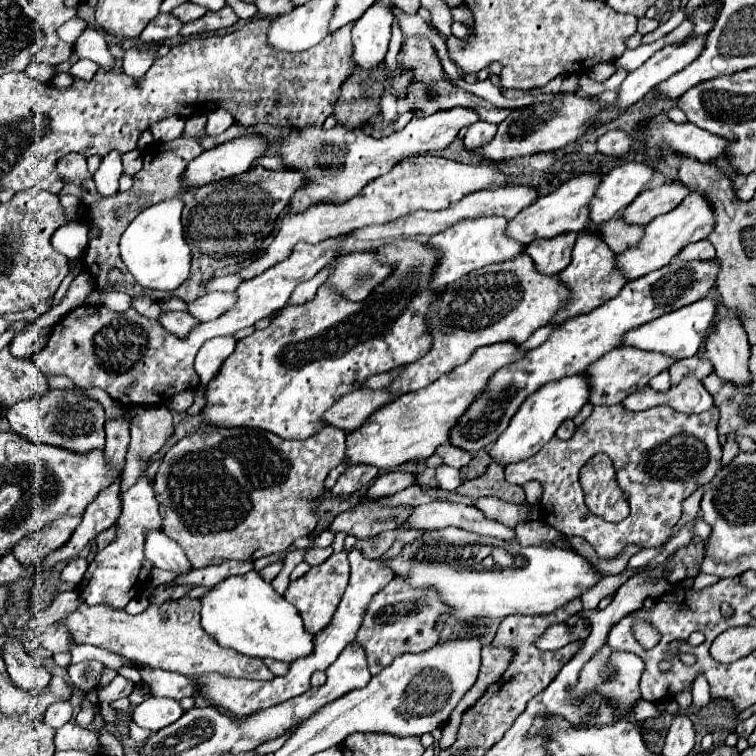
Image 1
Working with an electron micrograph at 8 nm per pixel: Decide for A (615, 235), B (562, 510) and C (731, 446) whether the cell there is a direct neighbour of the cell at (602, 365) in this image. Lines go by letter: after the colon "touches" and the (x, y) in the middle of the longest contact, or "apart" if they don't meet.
A: apart
B: touches (607, 404)
C: apart

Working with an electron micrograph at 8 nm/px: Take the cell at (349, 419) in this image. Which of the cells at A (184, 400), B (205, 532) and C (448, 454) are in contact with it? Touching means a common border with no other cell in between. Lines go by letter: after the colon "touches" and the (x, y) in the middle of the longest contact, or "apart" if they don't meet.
A: apart
B: touches (336, 427)
C: apart

